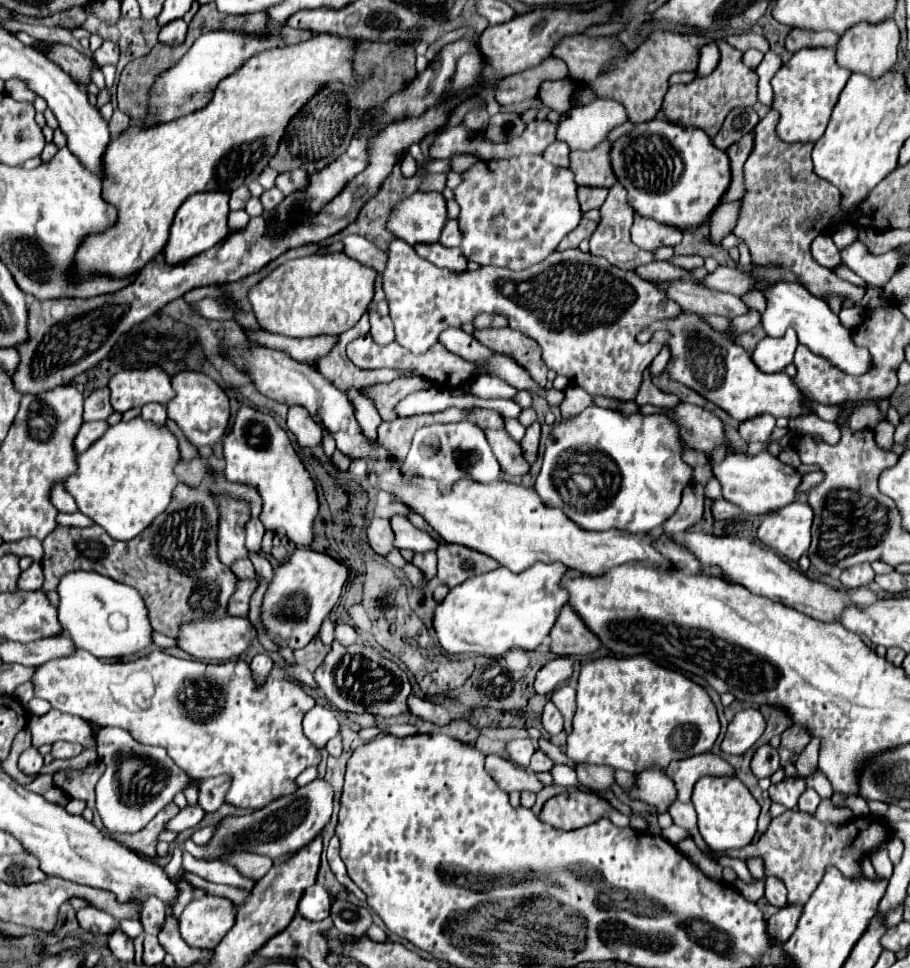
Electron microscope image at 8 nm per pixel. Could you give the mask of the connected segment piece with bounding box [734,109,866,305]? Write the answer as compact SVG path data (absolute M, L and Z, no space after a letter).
M770 109L754 129L754 149L744 165L744 197L740 201L740 213L734 227L734 235L740 237L758 265L778 265L796 275L814 297L826 299L826 295L846 297L850 303L860 305L866 295L864 287L842 281L828 268L822 267L810 255L810 243L818 233L828 233L834 225L834 217L840 213L840 191L822 181L812 167L810 143L784 143L776 137L774 127L778 123L778 111Z

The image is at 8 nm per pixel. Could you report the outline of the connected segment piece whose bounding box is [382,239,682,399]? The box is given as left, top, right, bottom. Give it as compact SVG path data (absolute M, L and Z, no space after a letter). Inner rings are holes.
M394 239L382 273L382 289L386 291L390 319L394 321L396 343L412 353L430 349L438 343L438 333L448 327L472 323L480 313L496 313L504 315L512 329L526 333L542 347L542 359L548 369L564 375L590 395L616 399L636 397L642 371L660 353L666 337L670 337L670 333L654 333L646 345L640 345L636 335L648 323L666 321L666 317L678 317L682 313L676 301L666 301L666 293L654 281L646 281L634 271L618 269L604 257L594 257L580 249L554 251L546 261L524 271L484 265L476 271L450 273L418 257L406 241ZM610 331L628 331L630 345L626 349L614 349L616 339Z

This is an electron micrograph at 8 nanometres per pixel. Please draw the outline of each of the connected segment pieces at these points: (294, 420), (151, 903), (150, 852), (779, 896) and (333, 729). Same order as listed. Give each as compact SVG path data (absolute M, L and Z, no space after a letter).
M302 407L288 409L288 429L296 435L302 447L314 447L322 441L322 427Z
M148 897L142 903L142 925L148 935L156 935L164 925L164 905L158 897Z
M168 803L166 809L162 809L142 831L138 831L134 835L112 835L112 837L118 839L118 843L126 845L128 849L132 849L138 855L156 857L158 835L166 829L166 821L170 821L174 815L178 815L178 811L180 809L176 803Z
M766 877L766 893L764 893L764 897L772 905L786 907L786 885L782 885L780 877Z
M316 705L304 717L304 735L318 747L324 749L326 743L338 735L340 723L332 711Z

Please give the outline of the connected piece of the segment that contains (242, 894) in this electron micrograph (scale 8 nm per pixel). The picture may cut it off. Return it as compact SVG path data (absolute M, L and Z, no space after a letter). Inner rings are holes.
M186 871L186 880L192 883L196 888L202 889L208 895L220 895L230 899L234 905L240 905L246 897L250 897L250 891L240 889L240 887L232 887L232 885L214 885L206 879L202 879L192 873Z

